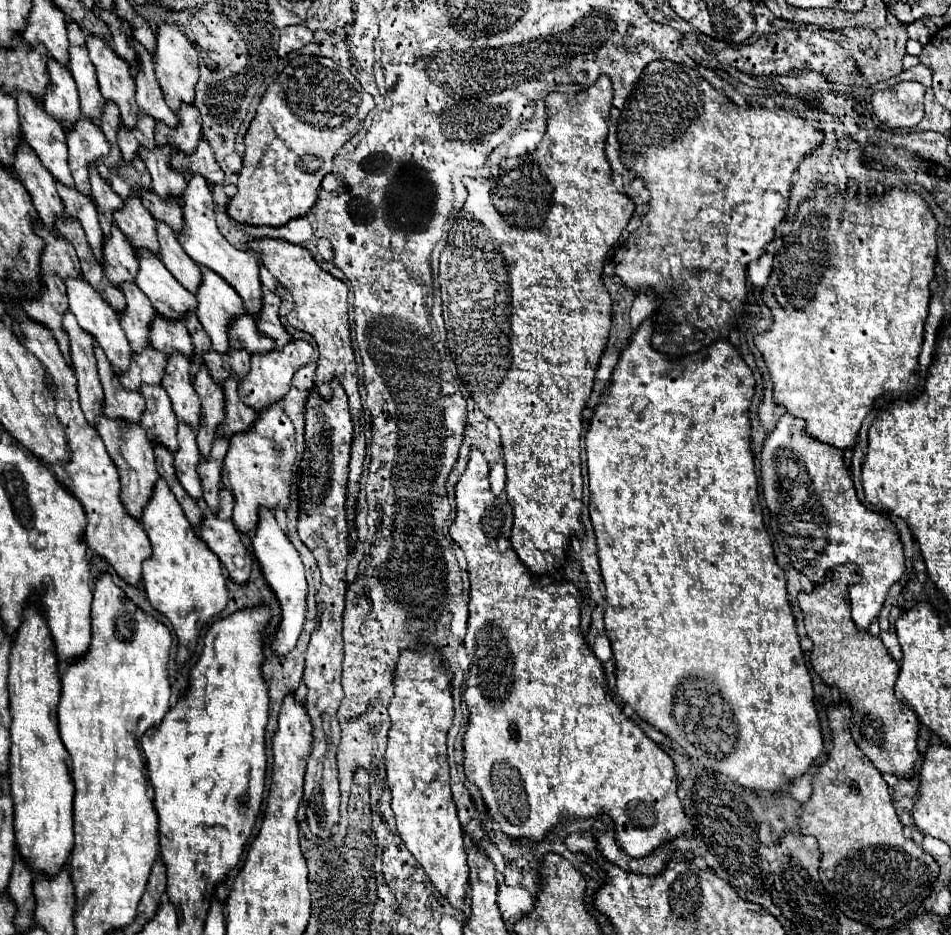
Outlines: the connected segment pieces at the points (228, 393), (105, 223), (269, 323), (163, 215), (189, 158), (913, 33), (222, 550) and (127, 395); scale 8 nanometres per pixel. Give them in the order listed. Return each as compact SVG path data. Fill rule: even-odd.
M230 377L224 383L224 399L226 399L226 419L224 423L218 427L216 435L218 437L234 437L238 433L246 433L254 421L256 421L256 413L254 409L250 409L248 405L244 405L238 397L238 381L234 377Z
M96 167L90 169L90 181L92 181L92 199L98 209L98 219L100 227L104 231L104 237L110 237L110 225L112 225L112 215L114 211L122 209L124 201L110 189L110 185L98 175Z
M266 293L262 301L262 313L256 317L256 325L258 325L258 331L262 331L262 335L266 333L266 337L274 339L278 349L282 349L292 337L280 323L278 309L280 309L280 299L274 293Z
M142 191L142 205L148 209L148 213L180 235L182 231L182 209L174 199L160 199L154 191Z
M200 141L198 149L194 155L184 155L184 153L172 153L170 165L174 171L180 171L186 177L192 175L202 175L208 183L218 185L224 181L224 171L214 159L214 151L210 149L208 141Z
M916 21L916 23L908 25L908 37L912 37L912 39L920 41L922 45L926 45L926 41L930 41L932 33L930 33L930 29L922 21Z
M222 489L218 515L210 515L210 509L206 509L204 501L198 501L198 505L204 511L204 523L200 527L202 541L218 555L230 579L238 585L244 585L252 571L252 559L248 557L240 541L240 533L234 529L234 523L230 521L234 497L226 493L226 489Z
M96 345L96 359L98 359L98 377L104 387L104 415L108 419L122 419L126 423L140 423L144 413L144 397L140 391L126 391L122 389L118 377L114 377L106 355Z

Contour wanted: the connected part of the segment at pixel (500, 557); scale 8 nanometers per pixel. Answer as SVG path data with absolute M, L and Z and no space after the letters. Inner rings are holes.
M478 447L470 449L468 465L462 477L456 483L456 519L450 525L450 537L460 545L460 549L466 553L468 559L468 573L470 573L470 615L468 615L468 631L464 645L470 655L470 671L468 671L468 687L464 693L464 701L470 711L468 729L464 735L464 773L466 777L480 789L486 807L492 811L492 817L498 821L500 829L512 837L512 839L528 839L532 843L540 843L546 833L560 823L562 817L596 817L600 813L608 813L616 823L616 843L630 855L630 857L646 857L662 843L678 837L678 835L690 835L694 827L690 825L690 819L684 815L684 809L678 801L676 789L678 789L678 777L674 769L672 757L660 749L644 731L642 727L632 721L628 715L624 715L622 707L610 697L606 691L606 675L604 667L594 655L594 651L588 647L580 633L580 591L570 581L550 581L542 583L542 579L534 579L534 575L528 571L526 565L518 559L510 545L510 529L512 529L512 505L508 501L500 501L488 481L488 461L484 453Z

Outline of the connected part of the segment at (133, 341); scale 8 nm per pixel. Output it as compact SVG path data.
M124 283L122 291L126 295L126 313L122 315L120 323L132 353L140 353L150 345L150 325L156 313L150 299L134 283Z

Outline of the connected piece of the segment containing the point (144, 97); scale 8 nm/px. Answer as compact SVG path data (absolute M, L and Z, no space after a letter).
M134 43L136 55L138 55L138 75L136 75L136 103L140 115L150 115L156 121L166 123L170 129L178 127L178 117L172 113L162 97L162 91L158 89L158 79L154 75L154 59L146 51L144 45Z

